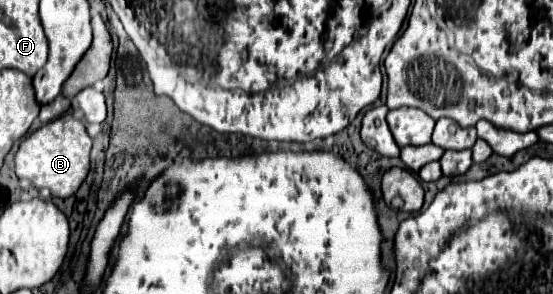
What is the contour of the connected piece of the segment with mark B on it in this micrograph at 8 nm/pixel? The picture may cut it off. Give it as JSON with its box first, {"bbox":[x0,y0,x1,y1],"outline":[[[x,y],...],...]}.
{"bbox":[16,113,92,197],"outline":[[[70,113],[46,123],[44,127],[40,127],[38,131],[34,131],[32,135],[28,135],[22,143],[20,149],[16,153],[16,177],[18,179],[30,179],[34,187],[42,189],[50,189],[54,197],[70,197],[78,191],[78,187],[82,185],[82,181],[88,175],[88,167],[90,167],[90,149],[92,149],[92,139],[86,133],[84,123],[86,117],[72,117]]]}

